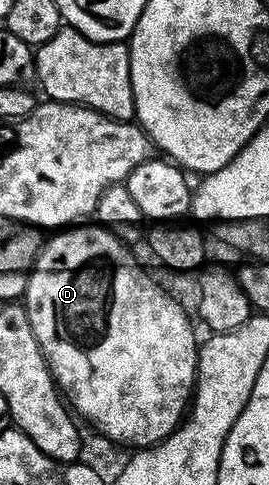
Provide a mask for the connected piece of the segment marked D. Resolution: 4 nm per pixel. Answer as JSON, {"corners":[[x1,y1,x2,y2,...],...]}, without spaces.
{"corners":[[75,224,70,228,60,229,44,241,43,248,39,252,39,259,35,261,35,268,27,280,25,305,29,324,33,324,33,336,37,336,37,344,41,344,41,352,55,378,55,385,59,387,62,397,70,403,74,413,80,419,88,418,86,421,92,427,97,428,100,434,111,438,112,441,122,444,124,447,154,446,155,443,162,442,164,438,169,437,184,421,185,411,193,397,195,376,199,365,199,351,197,341,195,342,195,330,191,327,192,319,181,308,181,304,177,304,177,300,173,300,173,296,169,296,163,291,162,285,156,279,154,282,143,271,146,270,144,263,135,257,132,247,128,243,106,230,104,226,87,225,91,224]]}

